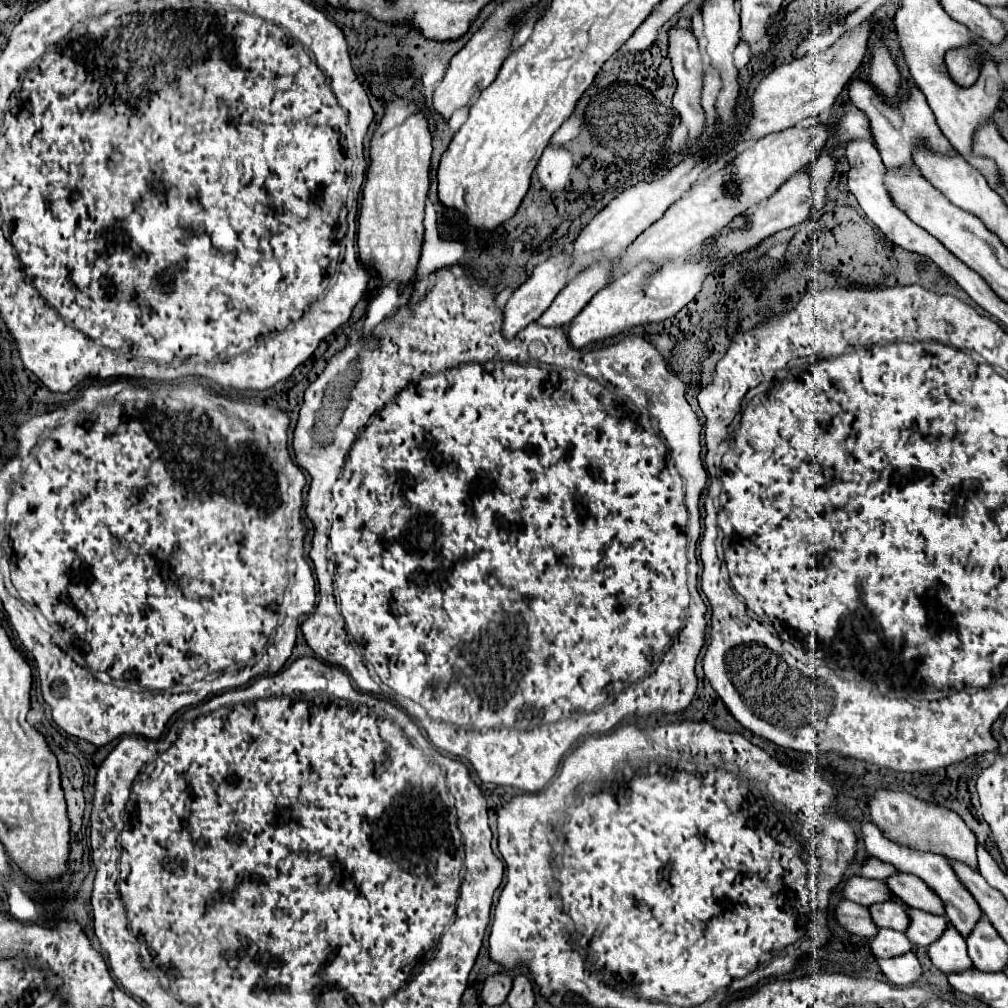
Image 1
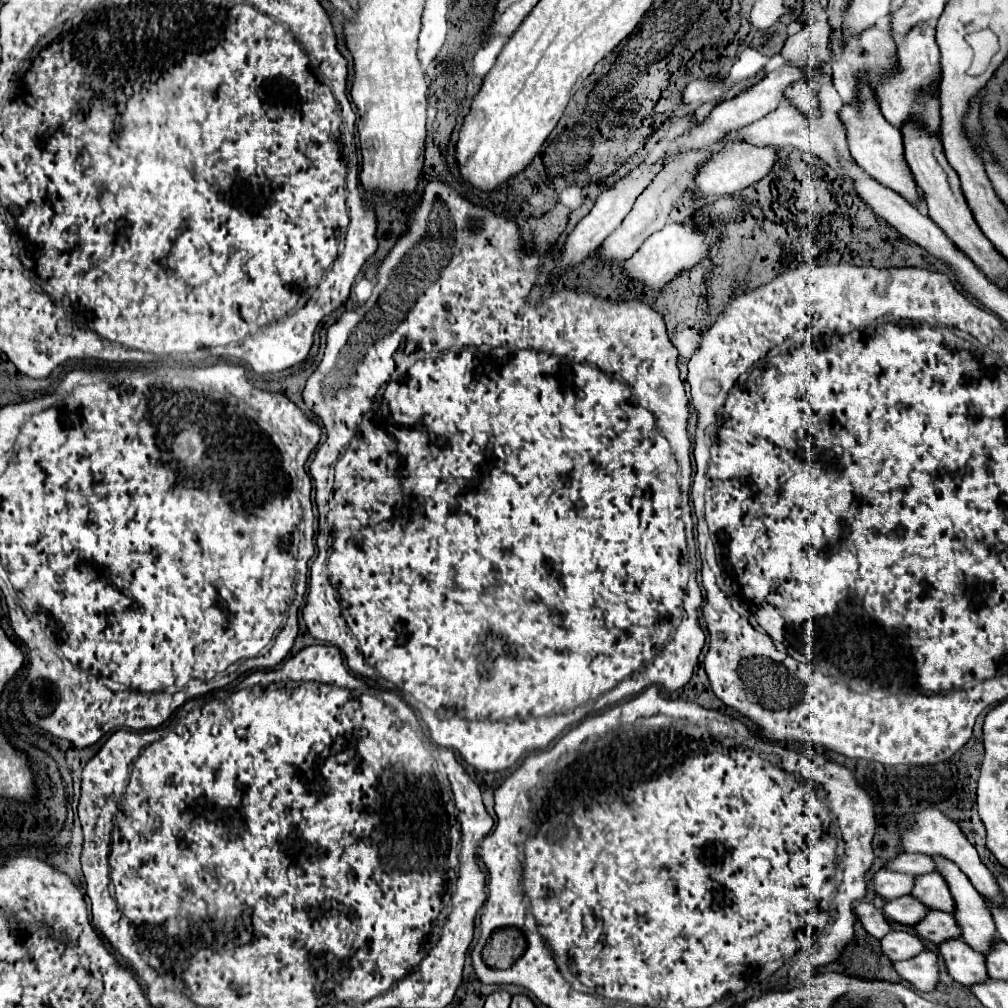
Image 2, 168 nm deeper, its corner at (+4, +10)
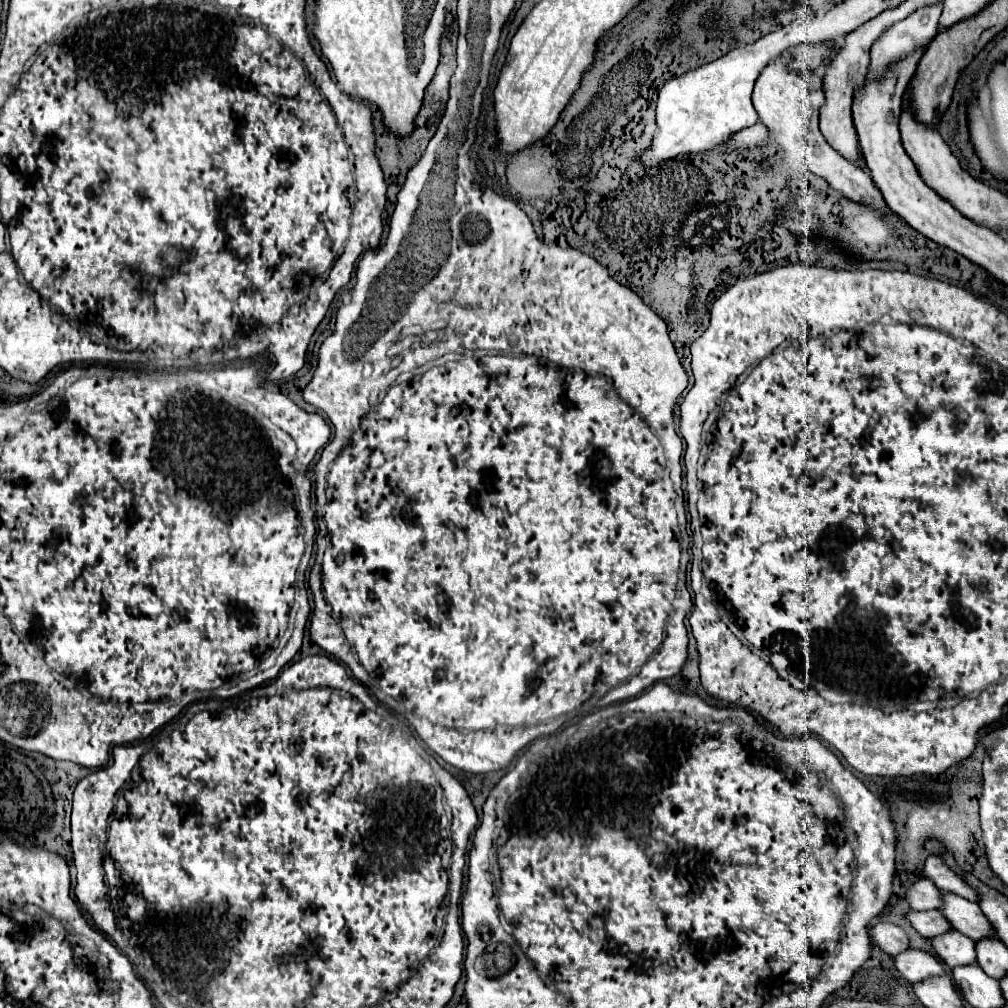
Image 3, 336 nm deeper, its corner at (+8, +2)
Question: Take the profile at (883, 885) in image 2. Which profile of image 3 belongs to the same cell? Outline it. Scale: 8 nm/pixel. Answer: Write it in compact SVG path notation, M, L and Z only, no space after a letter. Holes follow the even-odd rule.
M920 878L908 890L906 898L910 900L910 906L914 910L940 910L944 904L942 892L934 886L934 882L930 878Z

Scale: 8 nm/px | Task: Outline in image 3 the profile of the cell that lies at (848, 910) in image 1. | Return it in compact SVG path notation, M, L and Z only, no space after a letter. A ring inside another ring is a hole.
M878 924L874 930L872 930L872 938L874 938L874 944L880 946L886 954L890 956L896 956L904 950L908 950L908 934L896 926L896 924Z

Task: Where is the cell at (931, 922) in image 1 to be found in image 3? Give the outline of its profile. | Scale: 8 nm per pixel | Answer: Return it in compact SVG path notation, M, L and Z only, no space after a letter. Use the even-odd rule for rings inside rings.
M958 930L946 932L944 936L932 938L932 946L936 954L950 966L966 966L966 964L976 964L976 942L970 940L968 936L960 934Z

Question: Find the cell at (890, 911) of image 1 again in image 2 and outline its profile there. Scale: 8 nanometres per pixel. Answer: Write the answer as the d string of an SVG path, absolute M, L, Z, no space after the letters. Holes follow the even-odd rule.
M900 896L884 904L884 916L890 922L898 922L904 926L914 926L916 922L920 922L924 918L924 912L928 912L928 908L914 896Z

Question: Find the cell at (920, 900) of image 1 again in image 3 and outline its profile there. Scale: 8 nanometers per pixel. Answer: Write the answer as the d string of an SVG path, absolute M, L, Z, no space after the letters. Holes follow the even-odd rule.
M944 892L944 916L948 916L948 922L954 930L962 932L964 936L972 938L974 942L984 938L994 938L994 926L984 916L978 904L972 904L970 900L964 900L960 896L952 896L950 892Z

